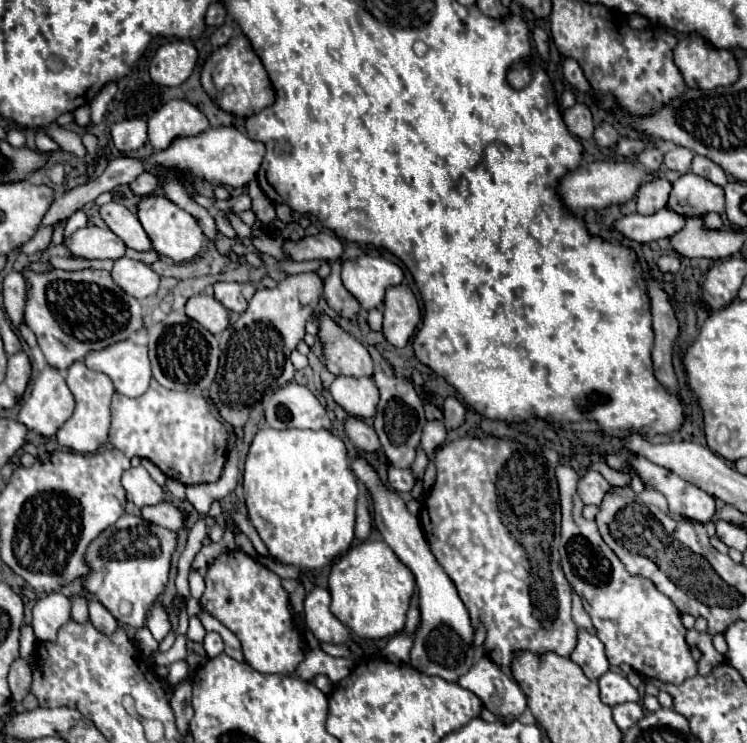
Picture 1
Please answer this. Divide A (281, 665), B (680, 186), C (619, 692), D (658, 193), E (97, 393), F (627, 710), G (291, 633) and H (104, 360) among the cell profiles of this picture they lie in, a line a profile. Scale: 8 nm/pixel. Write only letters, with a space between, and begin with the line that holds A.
A G
B
C
D
E
F
H

